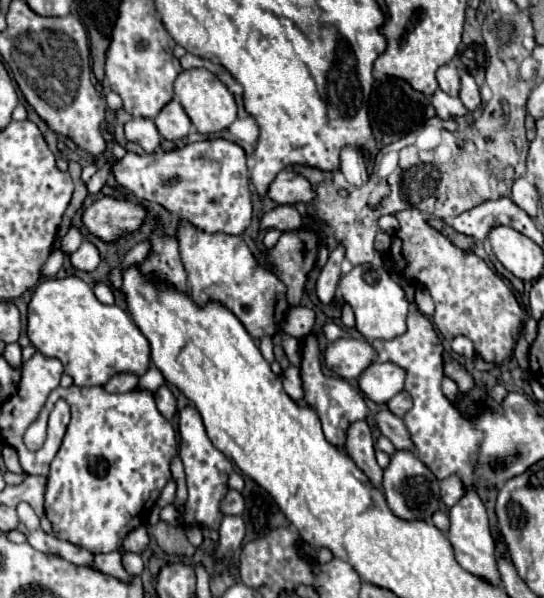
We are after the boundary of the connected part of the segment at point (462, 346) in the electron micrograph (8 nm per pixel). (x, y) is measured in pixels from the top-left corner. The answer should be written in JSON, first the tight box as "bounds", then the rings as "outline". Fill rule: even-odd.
{"bounds":[450,337,474,359],"outline":[[[456,337],[450,343],[450,347],[452,347],[452,351],[456,351],[458,355],[464,355],[466,359],[474,357],[474,345],[472,345],[472,341],[468,341],[468,337]]]}

